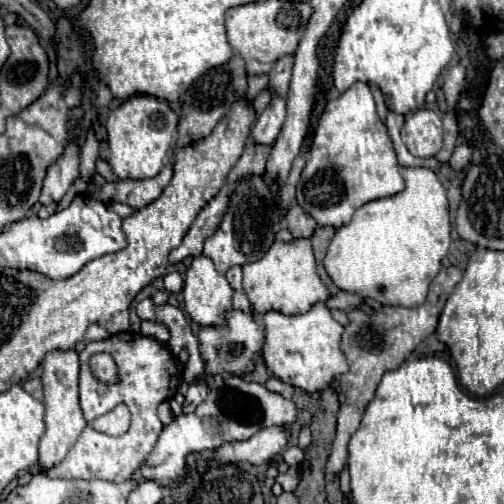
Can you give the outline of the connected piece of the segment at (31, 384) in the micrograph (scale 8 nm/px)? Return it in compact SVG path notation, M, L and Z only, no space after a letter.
M32 377L32 379L28 379L28 381L24 383L24 389L26 389L34 399L42 401L42 381L40 381L40 377Z

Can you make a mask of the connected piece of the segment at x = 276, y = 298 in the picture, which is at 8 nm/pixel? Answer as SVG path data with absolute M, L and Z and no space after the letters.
M292 239L290 243L274 241L274 245L266 251L266 255L260 261L246 263L242 271L244 271L244 293L248 295L256 313L260 315L264 315L270 309L280 311L284 315L306 313L314 303L326 301L330 297L326 285L316 273L316 261L310 239Z

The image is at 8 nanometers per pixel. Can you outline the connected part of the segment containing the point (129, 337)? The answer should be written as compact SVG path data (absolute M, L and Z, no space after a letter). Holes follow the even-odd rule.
M124 331L124 333L110 335L104 341L88 343L80 353L80 407L84 411L84 419L86 423L90 423L96 417L112 411L118 403L126 403L132 413L130 429L120 437L110 437L86 425L86 429L80 433L78 441L74 443L74 449L68 451L66 459L54 471L58 471L60 477L72 477L72 479L82 477L82 479L102 479L112 483L126 481L136 471L136 467L144 463L152 453L158 435L162 433L164 427L156 415L156 409L162 401L168 401L178 391L180 381L182 381L182 373L178 369L178 359L172 355L172 351L168 351L168 345L158 343L152 337L134 331ZM100 351L112 353L116 365L120 367L118 371L120 383L104 385L92 377L88 361L92 353L100 353Z

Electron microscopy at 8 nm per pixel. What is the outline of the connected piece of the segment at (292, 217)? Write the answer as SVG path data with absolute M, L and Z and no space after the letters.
M300 205L290 207L290 211L286 213L286 223L294 237L310 237L316 229L316 221Z

